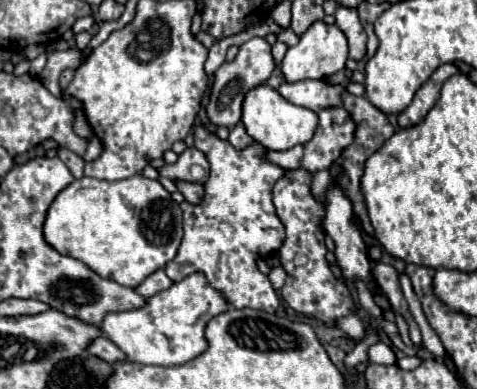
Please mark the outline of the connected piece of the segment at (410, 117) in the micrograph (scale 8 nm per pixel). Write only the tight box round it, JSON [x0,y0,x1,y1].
[397,63,461,127]

